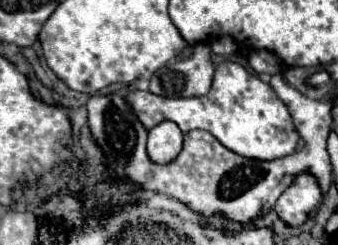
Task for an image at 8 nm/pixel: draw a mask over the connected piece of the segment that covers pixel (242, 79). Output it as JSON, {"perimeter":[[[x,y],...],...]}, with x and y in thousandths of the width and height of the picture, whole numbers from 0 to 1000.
{"perimeter":[[[660,249],[654,265],[642,265],[630,355],[601,396],[506,404],[459,388],[447,371],[393,371],[376,388],[376,412],[435,527],[488,486],[518,494],[541,543],[565,527],[607,527],[636,551],[642,576],[672,608],[737,649],[808,657],[849,641],[873,616],[873,592],[885,576],[867,486],[843,420],[814,388],[808,355],[689,249]]]}

